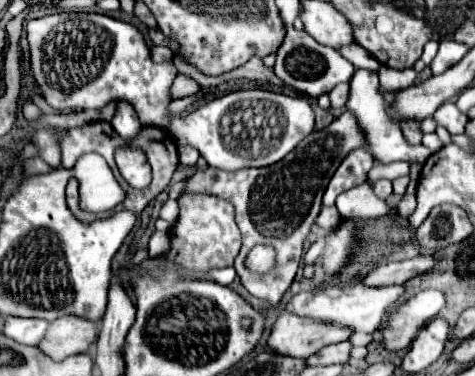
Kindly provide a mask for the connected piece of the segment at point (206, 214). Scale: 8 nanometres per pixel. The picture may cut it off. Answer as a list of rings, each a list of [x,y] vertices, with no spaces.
[[[182,195],[180,217],[170,231],[170,251],[166,259],[180,265],[188,273],[206,273],[214,267],[228,267],[240,251],[240,229],[234,221],[234,207],[214,195]]]

